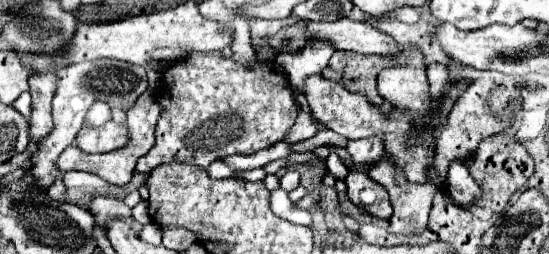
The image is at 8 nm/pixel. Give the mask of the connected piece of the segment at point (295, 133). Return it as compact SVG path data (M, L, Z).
M294 92L294 100L296 100L298 118L296 118L296 124L294 124L294 126L288 130L288 134L284 136L284 142L288 142L288 144L308 140L308 138L312 138L312 136L318 132L318 130L316 130L316 124L312 122L310 108L308 108L308 102L306 102L304 94Z

